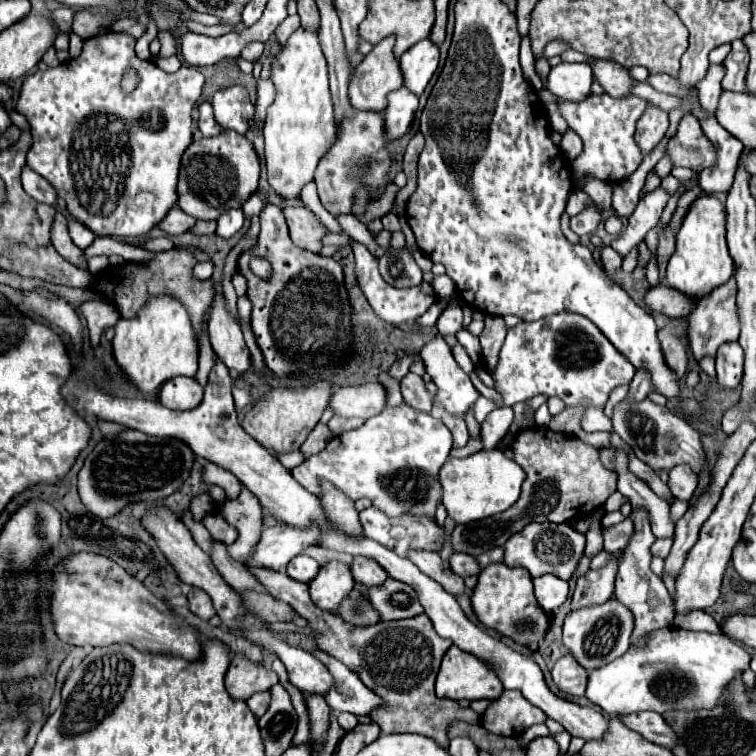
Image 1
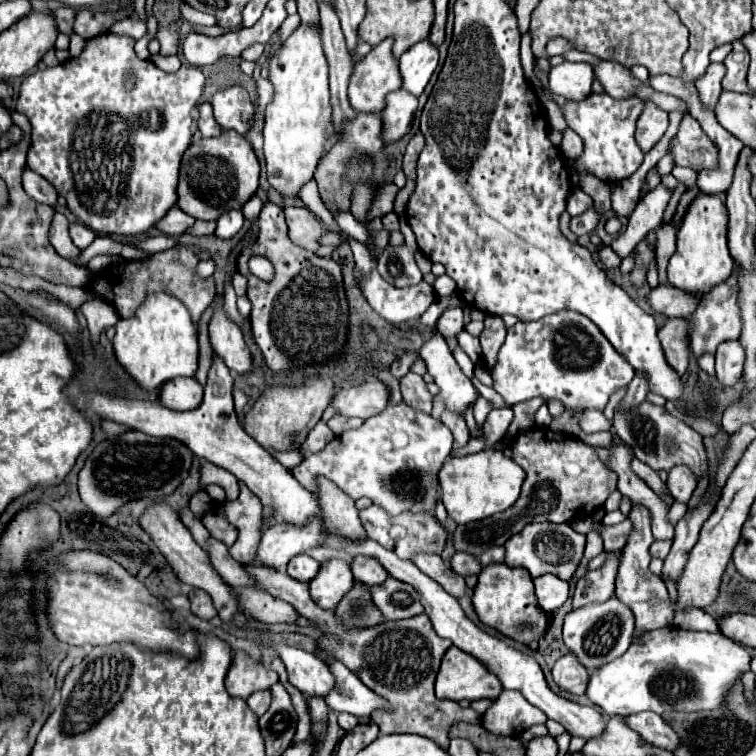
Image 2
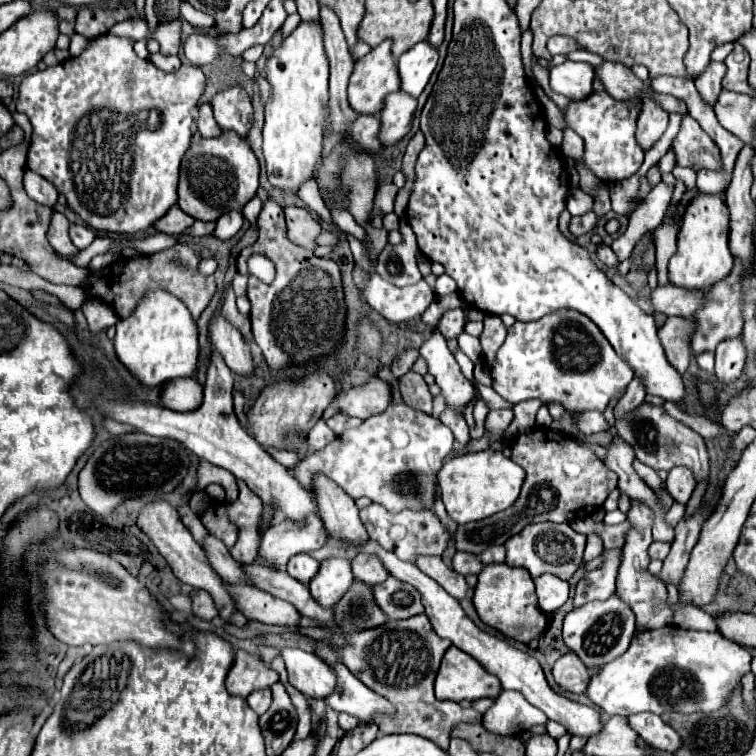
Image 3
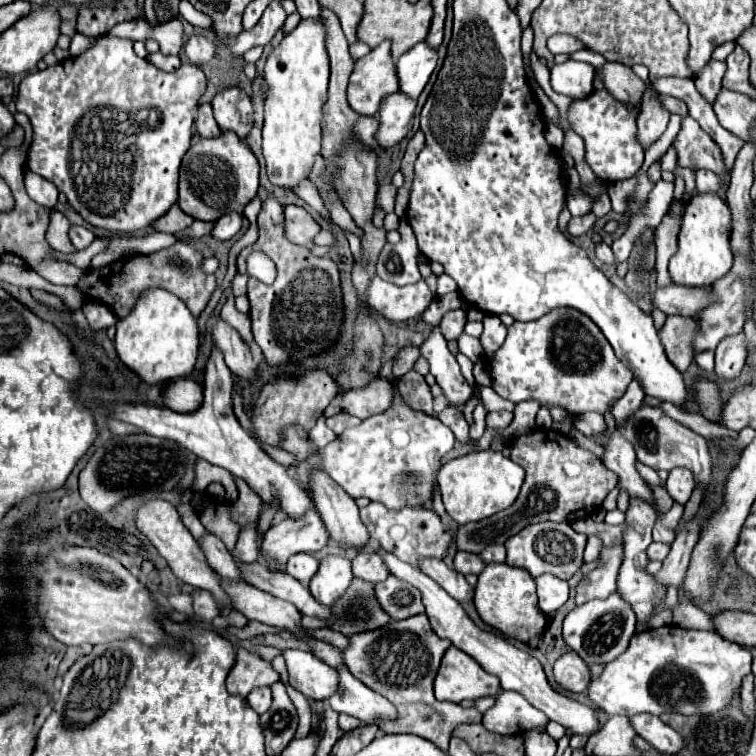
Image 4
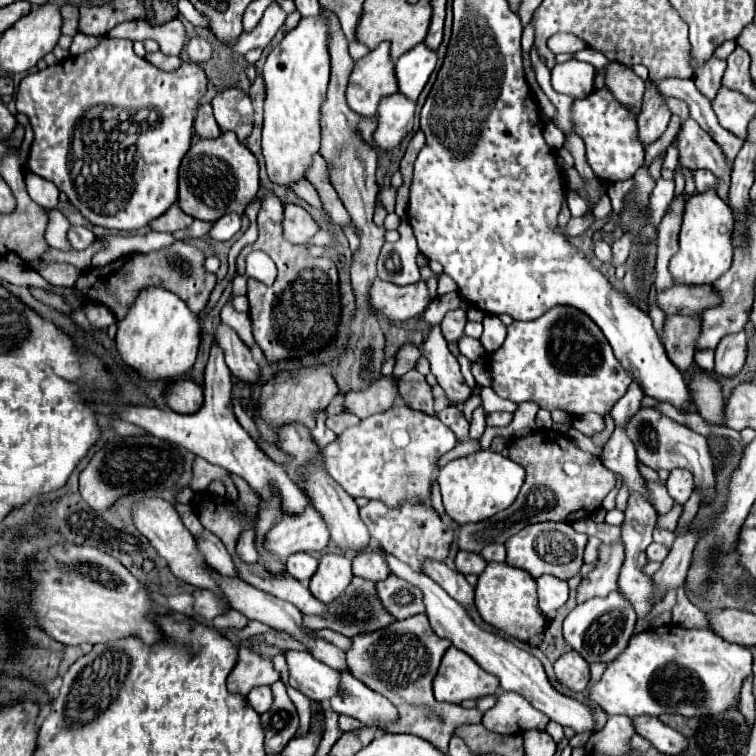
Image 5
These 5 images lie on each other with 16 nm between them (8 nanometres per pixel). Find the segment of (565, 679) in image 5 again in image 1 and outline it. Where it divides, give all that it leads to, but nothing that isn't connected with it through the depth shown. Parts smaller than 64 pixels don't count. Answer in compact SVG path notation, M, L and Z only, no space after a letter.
M566 654L554 664L552 678L560 690L574 696L584 696L588 684L588 670L582 668L572 654Z

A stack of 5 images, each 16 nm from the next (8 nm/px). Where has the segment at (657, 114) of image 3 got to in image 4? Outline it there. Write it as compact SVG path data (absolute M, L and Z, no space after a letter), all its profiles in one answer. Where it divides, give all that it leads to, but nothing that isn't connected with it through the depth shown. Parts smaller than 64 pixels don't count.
M648 82L642 100L642 110L638 114L638 142L644 148L654 144L664 134L668 120L670 120L670 112L660 104L658 92Z

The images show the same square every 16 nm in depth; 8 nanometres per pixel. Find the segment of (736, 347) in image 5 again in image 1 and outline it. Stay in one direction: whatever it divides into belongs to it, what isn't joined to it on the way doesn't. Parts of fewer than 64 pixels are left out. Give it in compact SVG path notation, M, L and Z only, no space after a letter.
M724 342L716 352L716 376L724 388L734 388L742 380L744 350L738 342Z

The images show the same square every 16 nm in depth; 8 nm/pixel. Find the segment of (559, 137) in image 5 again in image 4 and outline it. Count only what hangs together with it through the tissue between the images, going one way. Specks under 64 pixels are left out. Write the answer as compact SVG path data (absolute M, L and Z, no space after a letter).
M546 124L544 138L548 138L548 144L556 150L556 148L560 148L562 142L564 142L564 132L562 132L560 128L556 128L554 124Z

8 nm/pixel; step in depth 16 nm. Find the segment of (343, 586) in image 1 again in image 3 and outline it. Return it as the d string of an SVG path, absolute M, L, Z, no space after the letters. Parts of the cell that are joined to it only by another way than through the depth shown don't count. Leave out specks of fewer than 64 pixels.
M326 558L320 562L316 576L310 580L312 596L326 608L332 608L336 600L350 588L354 576L350 570L350 560L346 558Z

